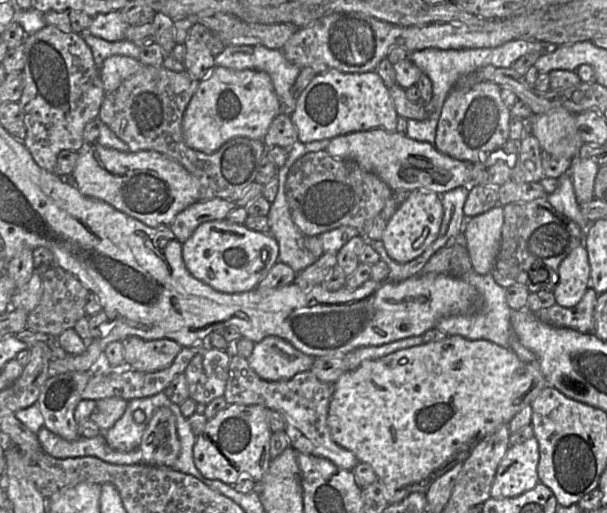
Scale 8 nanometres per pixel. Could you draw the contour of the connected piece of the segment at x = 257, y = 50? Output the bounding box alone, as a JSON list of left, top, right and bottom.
[214,45,300,102]

